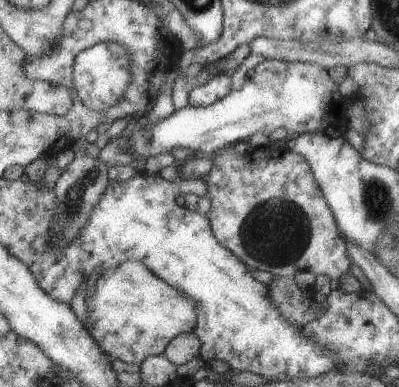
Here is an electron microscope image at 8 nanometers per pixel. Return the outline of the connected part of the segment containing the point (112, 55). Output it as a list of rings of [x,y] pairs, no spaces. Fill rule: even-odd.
[[[104,41],[78,53],[73,66],[75,90],[82,104],[96,112],[106,112],[128,90],[131,77],[131,59],[125,46],[114,41]]]

